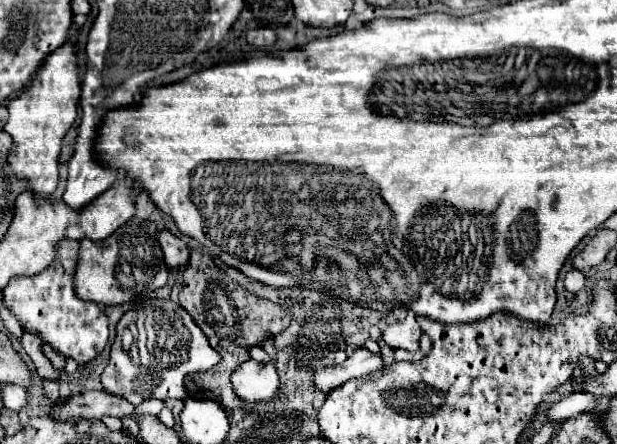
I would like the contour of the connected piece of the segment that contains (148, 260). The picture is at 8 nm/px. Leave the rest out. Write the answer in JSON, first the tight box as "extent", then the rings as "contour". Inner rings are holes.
{"extent":[73,218,167,306],"contour":[[[131,218],[113,236],[103,242],[81,240],[77,268],[73,276],[75,294],[85,302],[95,302],[99,306],[117,306],[131,302],[135,296],[143,296],[167,284],[167,266],[163,262],[161,246],[157,244],[157,228],[149,220]],[[119,264],[125,270],[119,270]]]}

